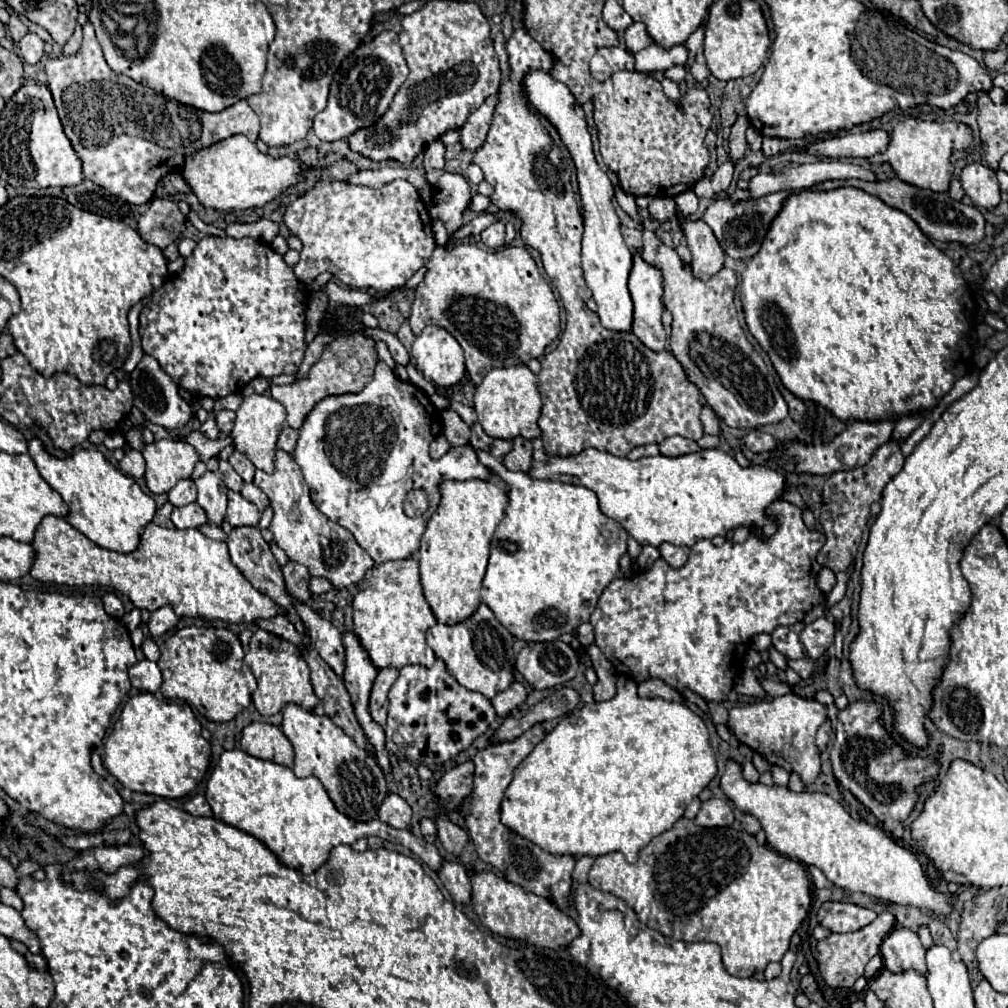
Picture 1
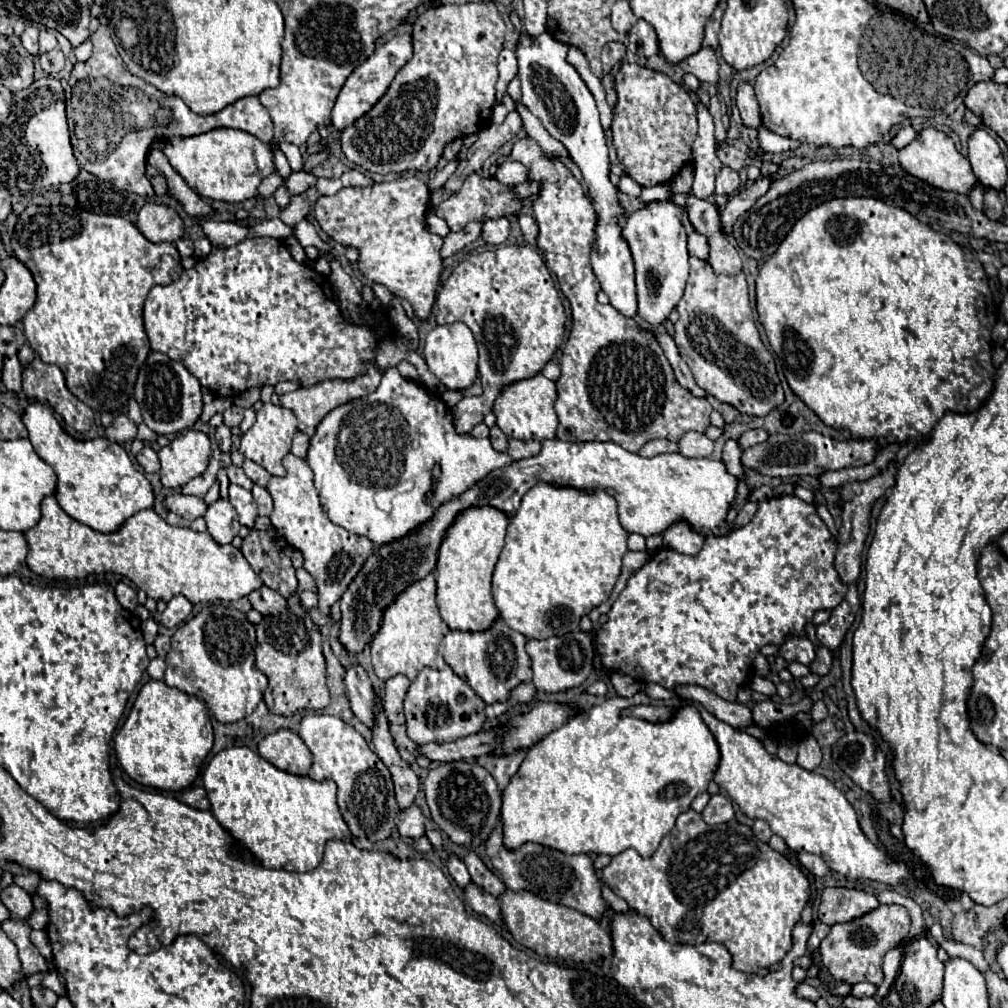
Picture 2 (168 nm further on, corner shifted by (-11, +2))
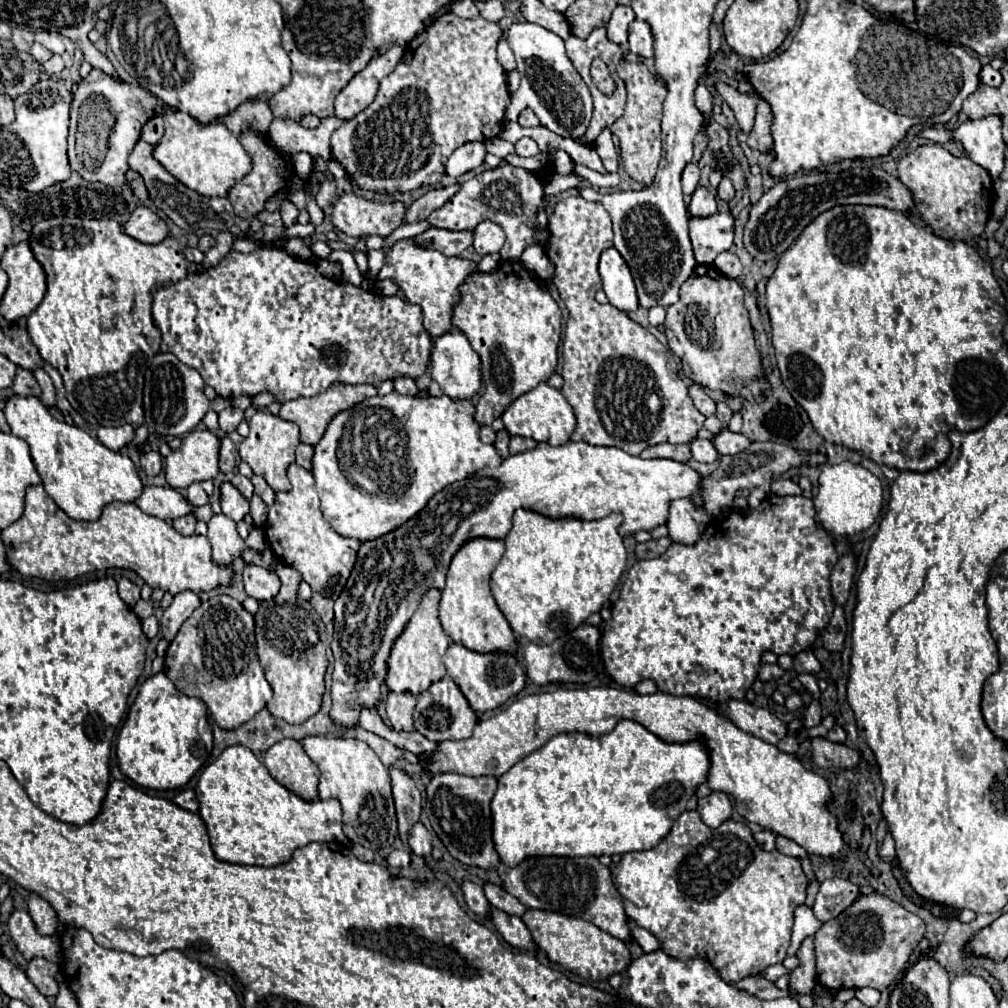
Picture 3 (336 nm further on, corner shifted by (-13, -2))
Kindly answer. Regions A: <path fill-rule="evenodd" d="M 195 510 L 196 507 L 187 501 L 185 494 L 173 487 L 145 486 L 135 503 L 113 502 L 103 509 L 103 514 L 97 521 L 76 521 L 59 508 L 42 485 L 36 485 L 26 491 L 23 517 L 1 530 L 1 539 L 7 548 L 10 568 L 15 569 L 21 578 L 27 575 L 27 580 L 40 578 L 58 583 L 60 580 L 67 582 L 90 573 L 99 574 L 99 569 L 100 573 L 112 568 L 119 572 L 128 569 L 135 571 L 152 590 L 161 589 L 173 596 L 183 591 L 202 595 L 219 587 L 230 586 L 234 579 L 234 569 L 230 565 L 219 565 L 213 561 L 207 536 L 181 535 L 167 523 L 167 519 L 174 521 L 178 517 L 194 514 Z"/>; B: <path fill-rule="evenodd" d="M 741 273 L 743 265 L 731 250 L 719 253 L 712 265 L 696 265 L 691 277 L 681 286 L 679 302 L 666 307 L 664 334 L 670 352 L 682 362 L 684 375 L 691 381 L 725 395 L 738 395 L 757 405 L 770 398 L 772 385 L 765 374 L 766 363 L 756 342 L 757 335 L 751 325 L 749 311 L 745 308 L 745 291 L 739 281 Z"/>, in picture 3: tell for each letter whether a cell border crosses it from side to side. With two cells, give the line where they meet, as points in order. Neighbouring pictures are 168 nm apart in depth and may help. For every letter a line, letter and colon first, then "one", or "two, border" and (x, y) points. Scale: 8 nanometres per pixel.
A: two, border (134, 504), (144, 512), (166, 520)
B: two, border (714, 264), (726, 276), (738, 280)

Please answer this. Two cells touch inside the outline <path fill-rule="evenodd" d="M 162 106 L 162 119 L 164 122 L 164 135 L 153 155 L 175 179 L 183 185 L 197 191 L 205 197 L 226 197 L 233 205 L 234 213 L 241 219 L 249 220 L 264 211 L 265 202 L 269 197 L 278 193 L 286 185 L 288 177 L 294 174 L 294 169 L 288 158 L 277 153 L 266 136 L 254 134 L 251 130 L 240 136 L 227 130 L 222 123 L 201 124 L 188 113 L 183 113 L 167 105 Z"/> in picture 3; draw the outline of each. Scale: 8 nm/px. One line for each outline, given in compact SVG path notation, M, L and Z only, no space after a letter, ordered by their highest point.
M167 105L162 106L164 135L153 155L175 179L205 197L226 197L231 187L253 168L253 159L245 151L239 136L227 130L222 123L201 124L188 113Z
M251 130L246 131L246 134L239 136L241 144L253 159L253 168L248 175L245 175L241 181L237 182L235 186L228 191L227 199L233 205L234 213L241 219L249 220L253 216L264 211L265 202L269 197L278 193L286 185L288 177L294 174L294 169L288 158L277 153L266 136L254 134Z

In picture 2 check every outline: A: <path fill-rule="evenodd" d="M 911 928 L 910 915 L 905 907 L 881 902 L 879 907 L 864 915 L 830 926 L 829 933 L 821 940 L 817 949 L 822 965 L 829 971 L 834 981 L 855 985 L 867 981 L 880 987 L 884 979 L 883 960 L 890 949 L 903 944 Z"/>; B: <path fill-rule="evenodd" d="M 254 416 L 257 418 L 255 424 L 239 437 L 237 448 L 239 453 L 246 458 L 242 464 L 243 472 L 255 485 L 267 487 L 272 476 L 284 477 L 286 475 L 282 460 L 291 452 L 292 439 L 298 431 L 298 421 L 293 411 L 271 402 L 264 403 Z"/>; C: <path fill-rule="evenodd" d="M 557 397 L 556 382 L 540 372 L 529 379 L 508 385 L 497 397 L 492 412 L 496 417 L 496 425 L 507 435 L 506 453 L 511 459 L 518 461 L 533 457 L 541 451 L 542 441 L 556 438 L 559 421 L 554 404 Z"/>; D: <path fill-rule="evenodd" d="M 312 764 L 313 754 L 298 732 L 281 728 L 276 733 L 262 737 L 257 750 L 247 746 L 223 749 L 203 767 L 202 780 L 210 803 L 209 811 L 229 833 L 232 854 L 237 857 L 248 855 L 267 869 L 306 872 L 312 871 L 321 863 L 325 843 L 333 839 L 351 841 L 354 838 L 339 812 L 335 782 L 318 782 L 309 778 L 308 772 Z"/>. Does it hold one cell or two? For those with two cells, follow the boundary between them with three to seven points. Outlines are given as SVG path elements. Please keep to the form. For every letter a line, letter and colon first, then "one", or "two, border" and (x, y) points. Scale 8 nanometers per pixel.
A: one
B: two, border (246, 459), (248, 458), (260, 464), (271, 476)
C: two, border (508, 438), (534, 439), (541, 442)
D: two, border (256, 751), (282, 770), (307, 776)

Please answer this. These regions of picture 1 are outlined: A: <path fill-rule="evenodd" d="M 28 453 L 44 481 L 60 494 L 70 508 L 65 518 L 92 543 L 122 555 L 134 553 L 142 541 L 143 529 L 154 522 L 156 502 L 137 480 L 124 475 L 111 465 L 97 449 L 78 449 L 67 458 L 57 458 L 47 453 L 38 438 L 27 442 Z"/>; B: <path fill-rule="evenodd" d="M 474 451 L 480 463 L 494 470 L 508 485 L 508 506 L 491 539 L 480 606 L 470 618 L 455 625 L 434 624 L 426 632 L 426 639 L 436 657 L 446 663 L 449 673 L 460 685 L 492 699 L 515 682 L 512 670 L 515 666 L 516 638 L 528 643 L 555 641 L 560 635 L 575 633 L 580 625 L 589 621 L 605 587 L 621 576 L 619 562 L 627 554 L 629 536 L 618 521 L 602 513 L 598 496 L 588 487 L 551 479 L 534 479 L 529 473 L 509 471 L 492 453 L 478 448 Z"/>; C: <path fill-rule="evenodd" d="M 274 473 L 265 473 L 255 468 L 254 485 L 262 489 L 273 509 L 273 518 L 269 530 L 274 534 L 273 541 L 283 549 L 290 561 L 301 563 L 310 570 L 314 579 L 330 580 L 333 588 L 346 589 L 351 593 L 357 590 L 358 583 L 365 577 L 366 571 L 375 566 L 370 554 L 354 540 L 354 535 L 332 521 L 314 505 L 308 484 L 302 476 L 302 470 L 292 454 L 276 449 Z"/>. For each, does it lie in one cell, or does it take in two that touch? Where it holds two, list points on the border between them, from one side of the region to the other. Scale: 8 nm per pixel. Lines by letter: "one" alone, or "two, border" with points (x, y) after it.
A: one
B: two, border (481, 602), (489, 608), (495, 618), (515, 638)
C: one

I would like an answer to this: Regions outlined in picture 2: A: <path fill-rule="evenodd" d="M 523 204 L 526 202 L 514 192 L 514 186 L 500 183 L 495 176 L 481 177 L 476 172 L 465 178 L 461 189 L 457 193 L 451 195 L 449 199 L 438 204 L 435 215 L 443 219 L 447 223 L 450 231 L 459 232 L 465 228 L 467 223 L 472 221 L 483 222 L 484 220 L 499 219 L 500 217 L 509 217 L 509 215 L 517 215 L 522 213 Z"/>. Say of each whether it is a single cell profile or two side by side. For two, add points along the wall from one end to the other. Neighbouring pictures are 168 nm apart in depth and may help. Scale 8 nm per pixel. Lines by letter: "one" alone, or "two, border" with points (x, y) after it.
A: one

